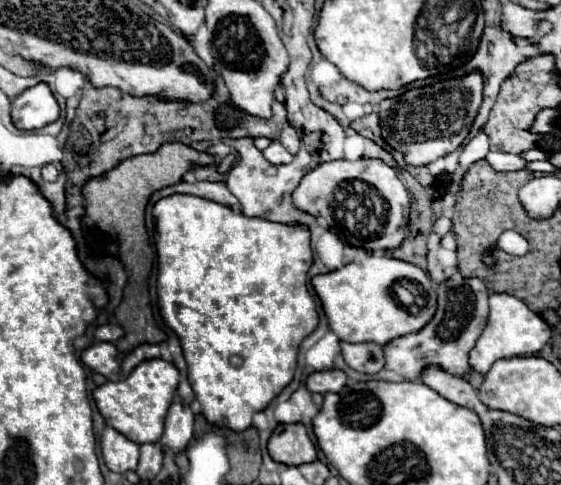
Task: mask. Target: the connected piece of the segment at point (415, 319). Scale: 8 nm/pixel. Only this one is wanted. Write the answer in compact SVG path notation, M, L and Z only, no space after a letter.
M374 254L368 256L362 264L346 264L340 270L314 276L312 286L322 302L330 330L342 342L374 342L386 346L394 338L420 332L432 320L436 310L436 294L432 290L428 290L430 298L418 314L410 314L408 310L404 310L390 292L392 284L400 278L418 280L422 286L432 286L430 276L422 268L396 258Z

